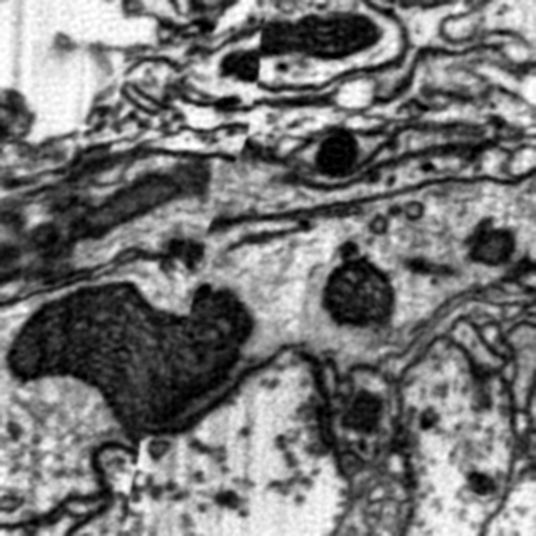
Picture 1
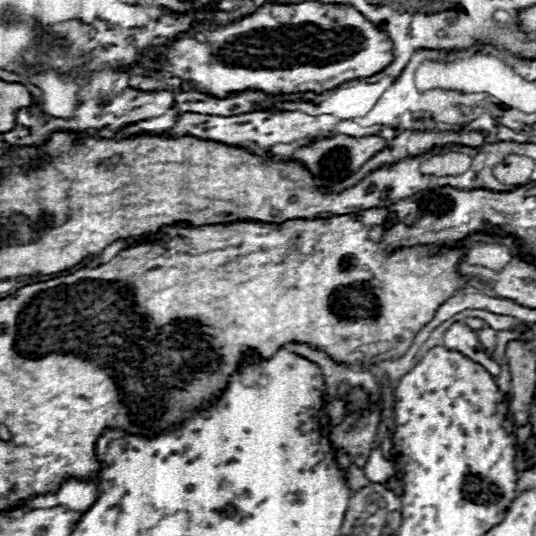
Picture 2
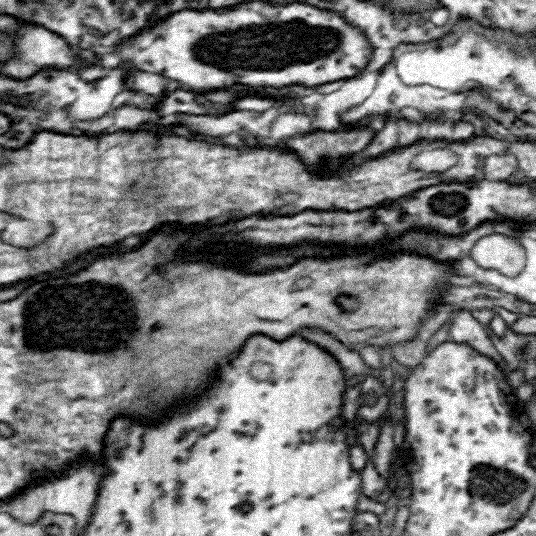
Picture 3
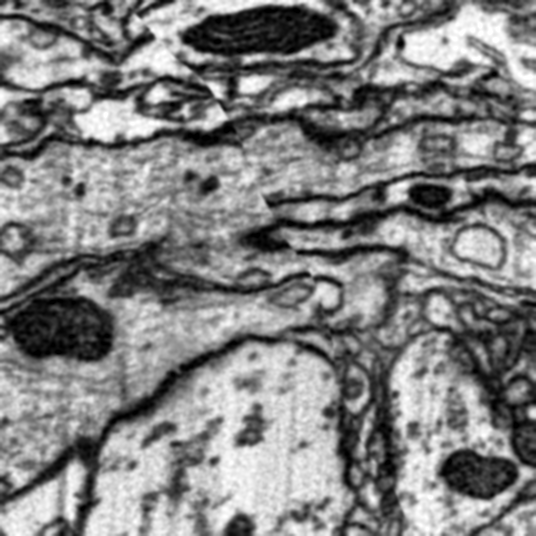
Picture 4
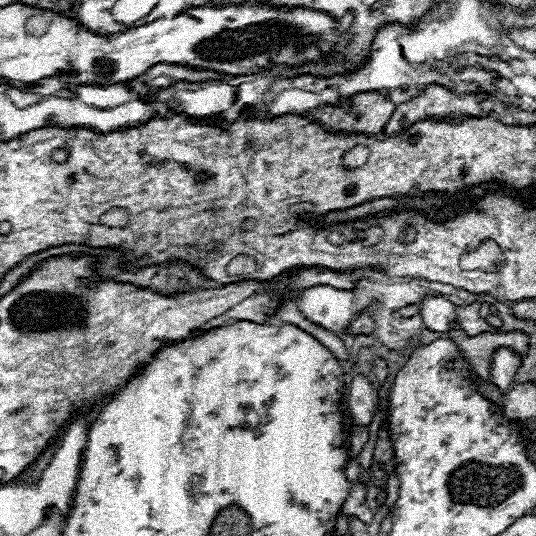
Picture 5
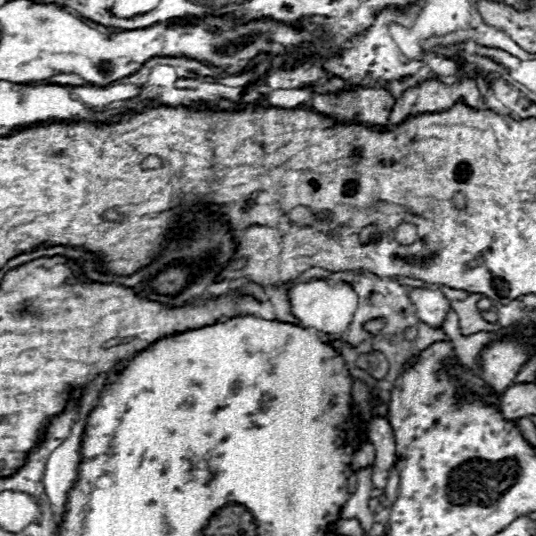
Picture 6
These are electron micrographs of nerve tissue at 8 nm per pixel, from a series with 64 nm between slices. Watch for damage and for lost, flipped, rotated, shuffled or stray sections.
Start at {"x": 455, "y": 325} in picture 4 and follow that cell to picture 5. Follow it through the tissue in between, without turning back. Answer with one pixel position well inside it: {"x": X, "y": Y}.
{"x": 439, "y": 315}

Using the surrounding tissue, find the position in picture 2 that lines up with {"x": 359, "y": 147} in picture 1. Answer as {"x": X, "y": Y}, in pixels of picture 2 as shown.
{"x": 356, "y": 159}

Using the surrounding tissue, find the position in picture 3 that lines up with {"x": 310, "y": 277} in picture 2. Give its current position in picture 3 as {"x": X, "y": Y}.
{"x": 322, "y": 275}

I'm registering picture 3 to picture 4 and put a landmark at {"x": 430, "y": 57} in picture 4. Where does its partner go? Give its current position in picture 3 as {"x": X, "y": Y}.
{"x": 424, "y": 70}

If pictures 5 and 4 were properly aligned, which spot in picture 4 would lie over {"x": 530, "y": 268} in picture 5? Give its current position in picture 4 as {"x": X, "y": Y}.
{"x": 524, "y": 257}

